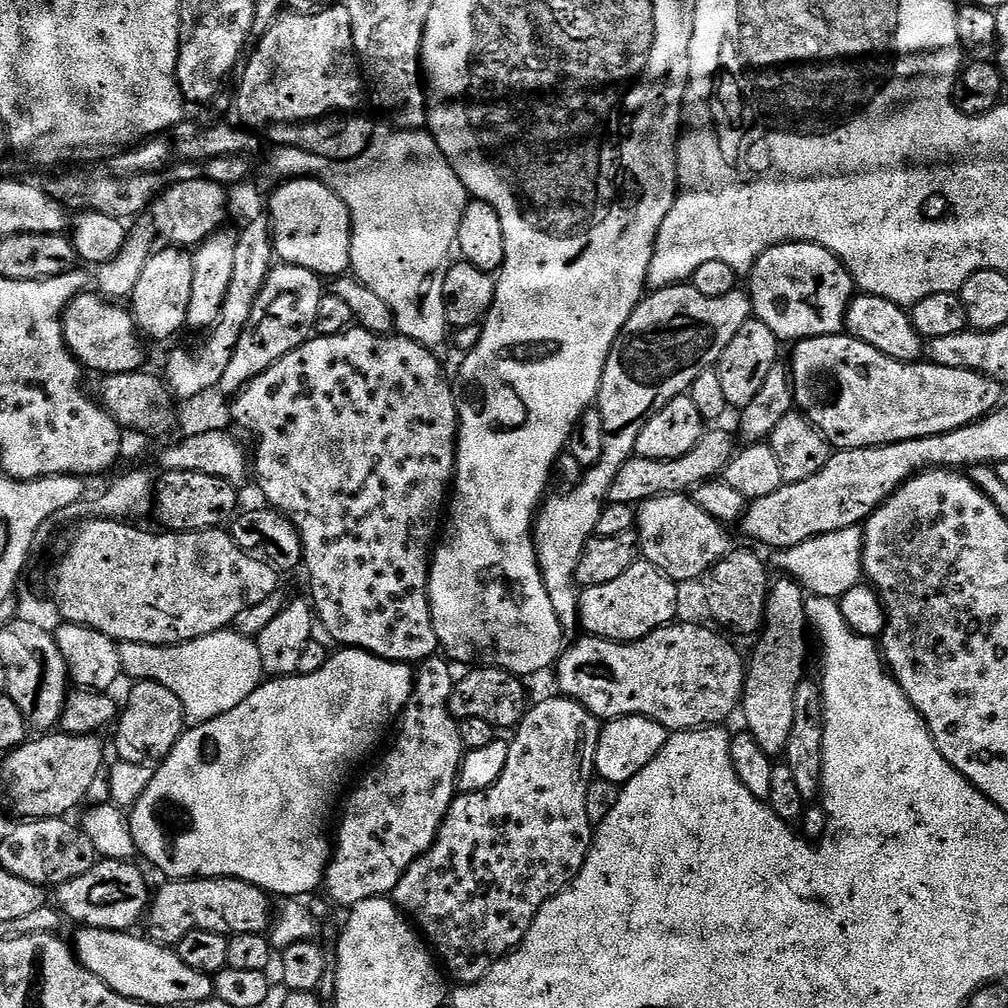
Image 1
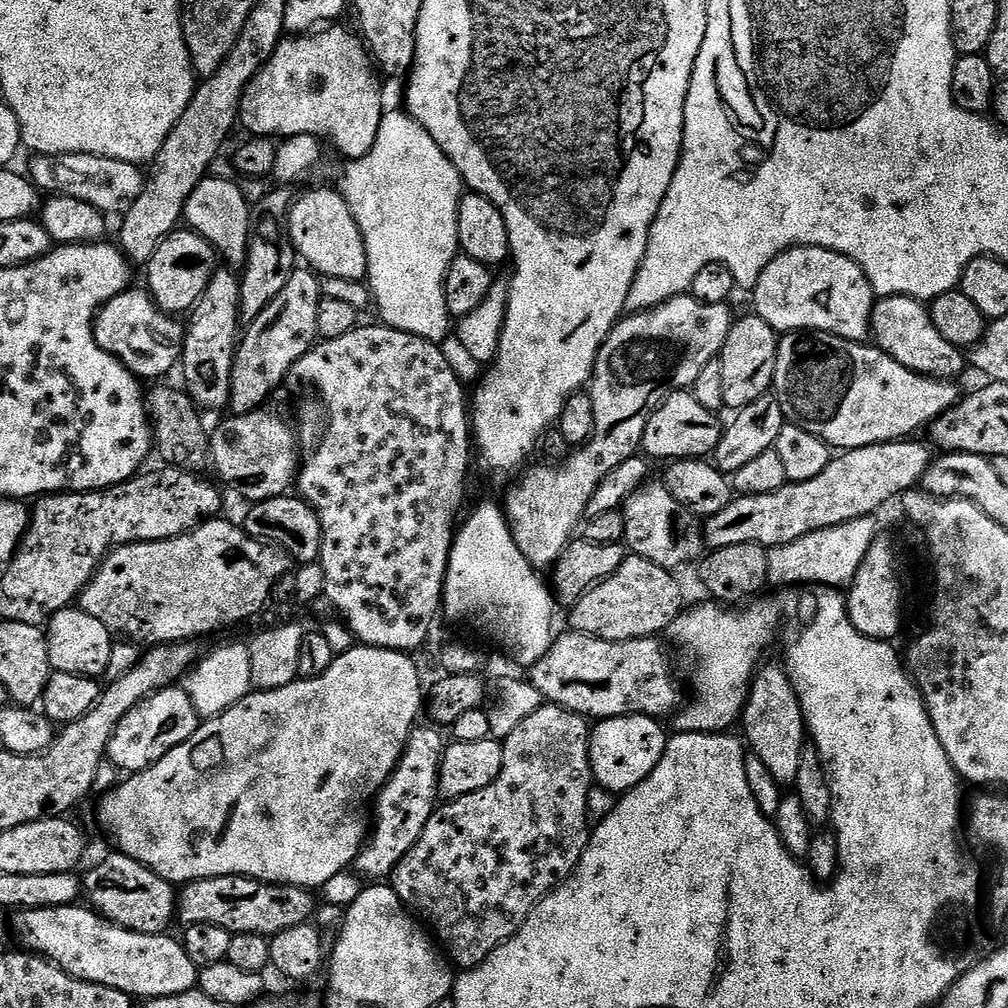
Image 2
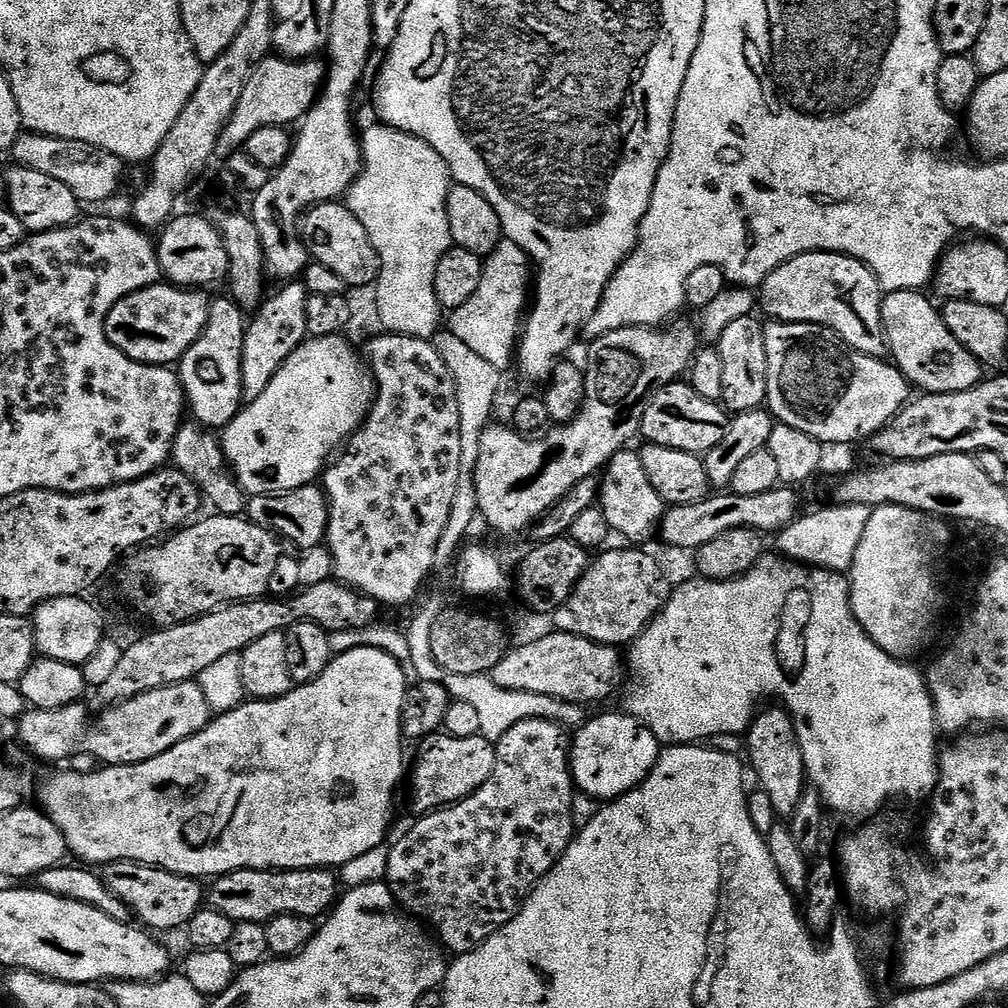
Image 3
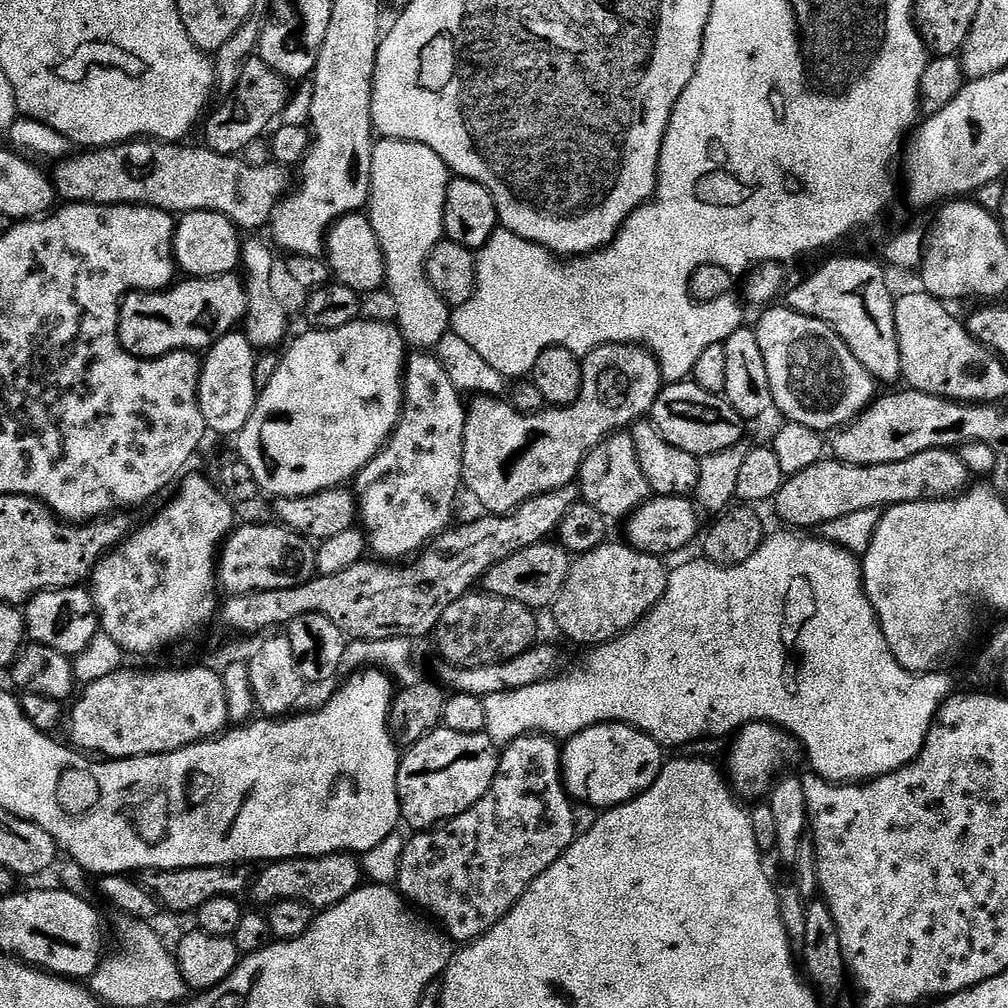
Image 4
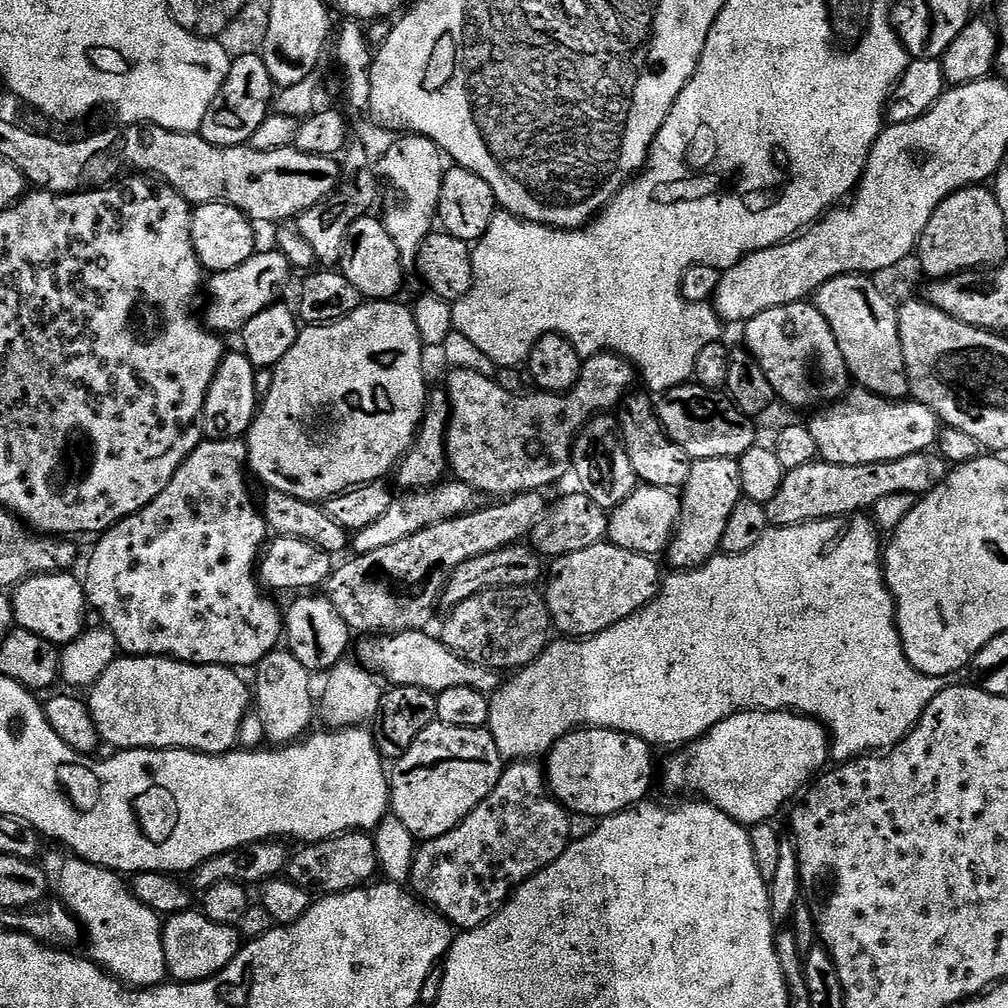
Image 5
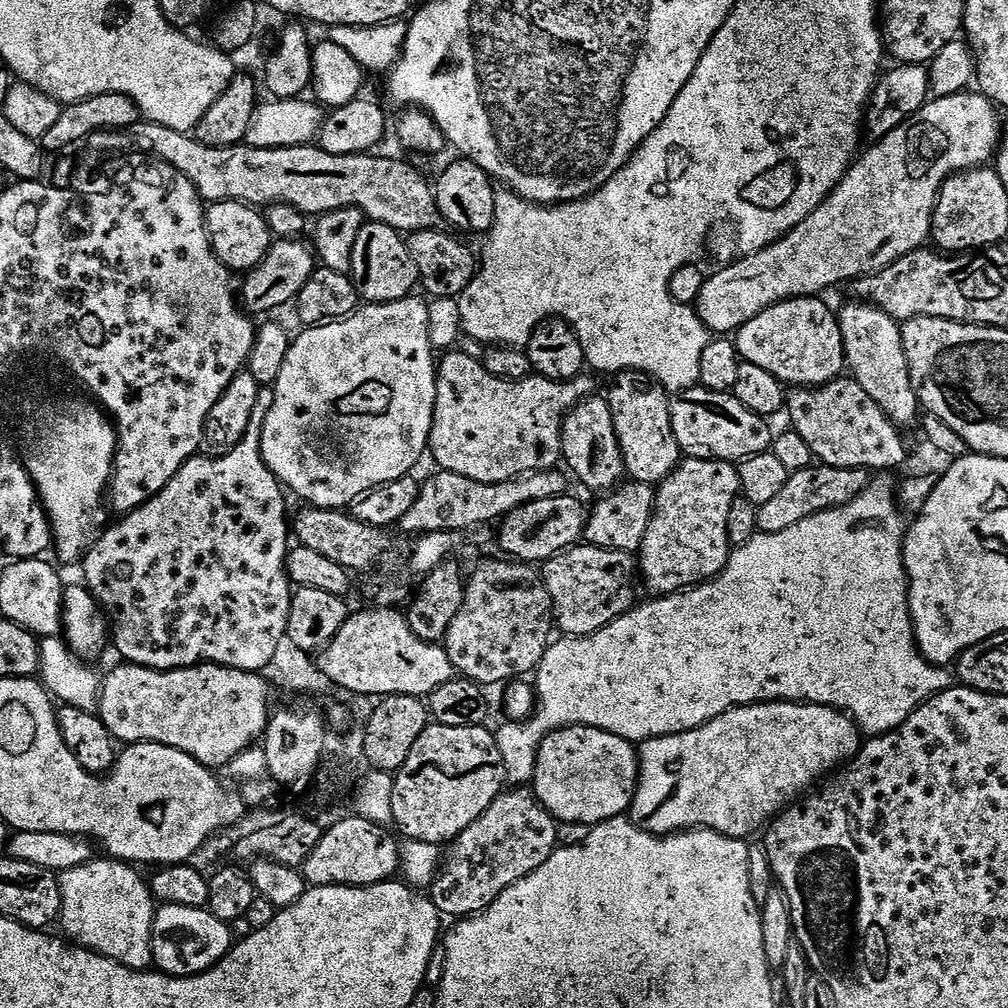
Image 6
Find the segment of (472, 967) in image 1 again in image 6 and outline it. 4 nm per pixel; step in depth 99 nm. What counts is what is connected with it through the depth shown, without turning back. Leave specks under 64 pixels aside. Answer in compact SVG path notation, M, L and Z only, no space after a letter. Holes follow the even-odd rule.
M512 786L501 792L500 797L478 819L470 822L470 826L466 826L466 830L462 830L462 834L451 841L443 857L439 873L430 887L430 899L441 917L467 918L486 911L503 894L505 888L526 878L552 857L558 847L556 828L558 822L540 804L540 799L531 787Z

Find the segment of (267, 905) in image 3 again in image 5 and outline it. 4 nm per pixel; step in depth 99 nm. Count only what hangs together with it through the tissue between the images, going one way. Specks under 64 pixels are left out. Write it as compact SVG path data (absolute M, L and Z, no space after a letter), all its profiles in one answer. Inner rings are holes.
M367 831L343 832L329 840L304 844L301 849L297 856L295 853L289 859L286 876L302 891L317 897L332 896L336 892L349 892L365 887L373 879L371 876L377 875L378 872L375 842Z

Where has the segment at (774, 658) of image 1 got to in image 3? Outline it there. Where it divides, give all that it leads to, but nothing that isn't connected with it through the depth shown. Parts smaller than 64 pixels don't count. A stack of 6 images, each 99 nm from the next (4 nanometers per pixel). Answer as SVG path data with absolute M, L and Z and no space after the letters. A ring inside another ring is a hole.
M768 706L755 717L746 732L746 738L752 768L760 779L759 787L770 796L774 810L780 818L795 817L806 789L804 783L806 753L800 745L795 722L783 707Z

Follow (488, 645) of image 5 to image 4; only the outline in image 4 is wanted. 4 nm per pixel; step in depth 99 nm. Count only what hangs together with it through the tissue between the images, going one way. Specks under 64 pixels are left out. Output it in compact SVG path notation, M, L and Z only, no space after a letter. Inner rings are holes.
M469 594L450 602L446 614L438 622L434 633L440 660L459 668L490 666L518 658L537 643L536 616L533 609L522 606L522 602L510 602L501 596Z

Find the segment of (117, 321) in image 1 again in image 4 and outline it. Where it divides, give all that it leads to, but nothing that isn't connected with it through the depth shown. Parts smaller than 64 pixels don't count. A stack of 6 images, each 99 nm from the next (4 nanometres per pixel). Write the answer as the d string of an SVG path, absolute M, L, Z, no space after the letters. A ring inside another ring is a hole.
M236 272L181 281L158 292L129 292L124 297L116 333L130 354L143 360L157 360L171 352L207 350L227 332L241 327L248 313L248 295Z

